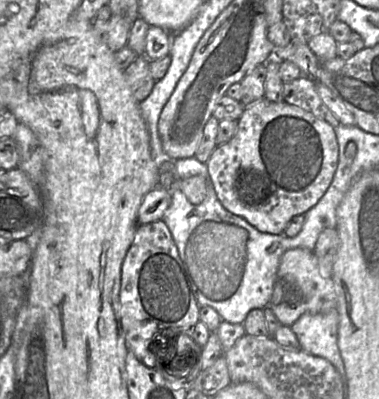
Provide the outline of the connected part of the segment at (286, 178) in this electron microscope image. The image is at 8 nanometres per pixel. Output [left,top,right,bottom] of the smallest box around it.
[206,97,338,235]

